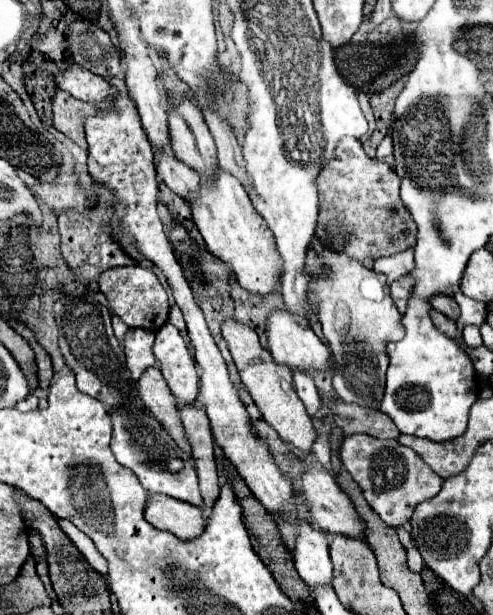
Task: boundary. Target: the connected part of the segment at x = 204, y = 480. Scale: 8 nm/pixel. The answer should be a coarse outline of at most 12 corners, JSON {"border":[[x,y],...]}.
{"border":[[195,404],[177,406],[199,488],[211,508],[219,498],[209,418]]}

